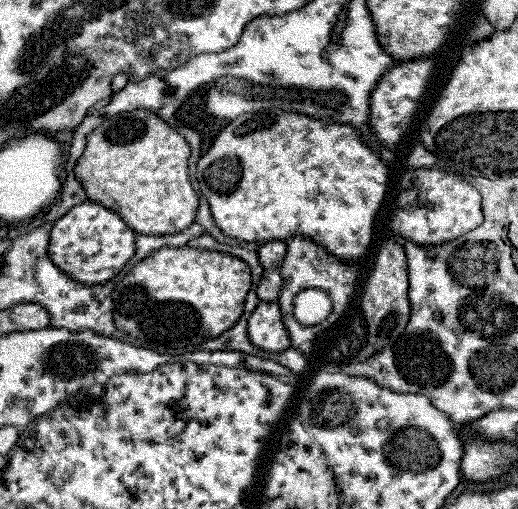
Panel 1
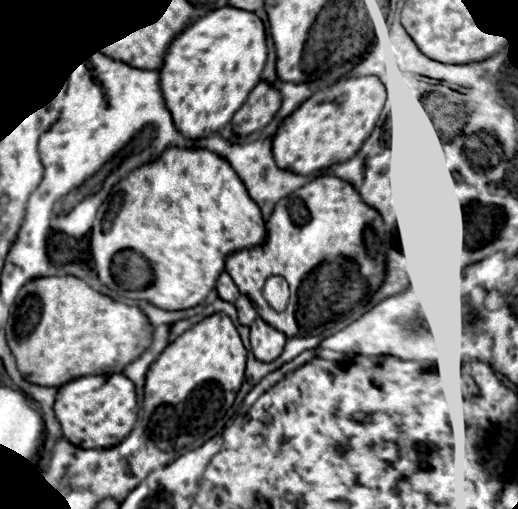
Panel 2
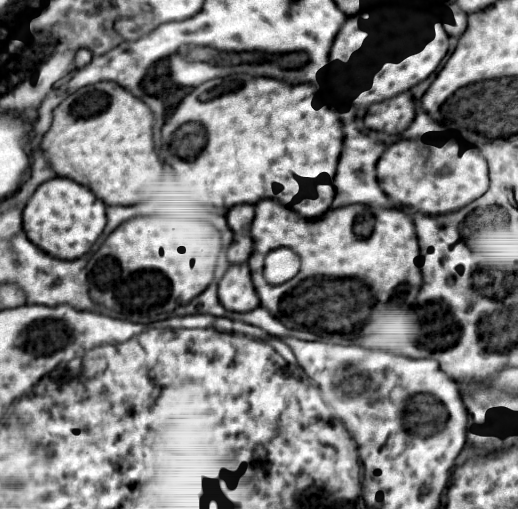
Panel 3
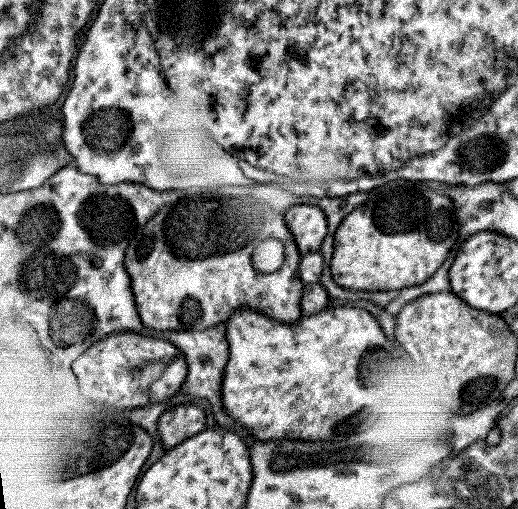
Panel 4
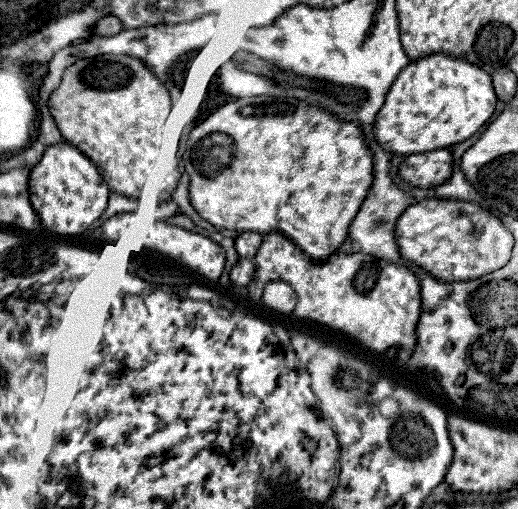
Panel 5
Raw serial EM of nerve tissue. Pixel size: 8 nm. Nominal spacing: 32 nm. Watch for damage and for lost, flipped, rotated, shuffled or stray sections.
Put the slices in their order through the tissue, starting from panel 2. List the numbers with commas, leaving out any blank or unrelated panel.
2, 5, 3, 1, 4

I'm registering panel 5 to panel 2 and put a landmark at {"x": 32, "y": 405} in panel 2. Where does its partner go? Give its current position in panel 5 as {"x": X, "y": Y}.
{"x": 32, "y": 127}

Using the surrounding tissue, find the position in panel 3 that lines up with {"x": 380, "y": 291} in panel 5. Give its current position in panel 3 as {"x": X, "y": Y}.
{"x": 378, "y": 236}

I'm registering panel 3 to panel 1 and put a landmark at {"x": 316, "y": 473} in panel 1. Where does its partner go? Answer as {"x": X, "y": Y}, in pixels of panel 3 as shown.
{"x": 339, "y": 447}

